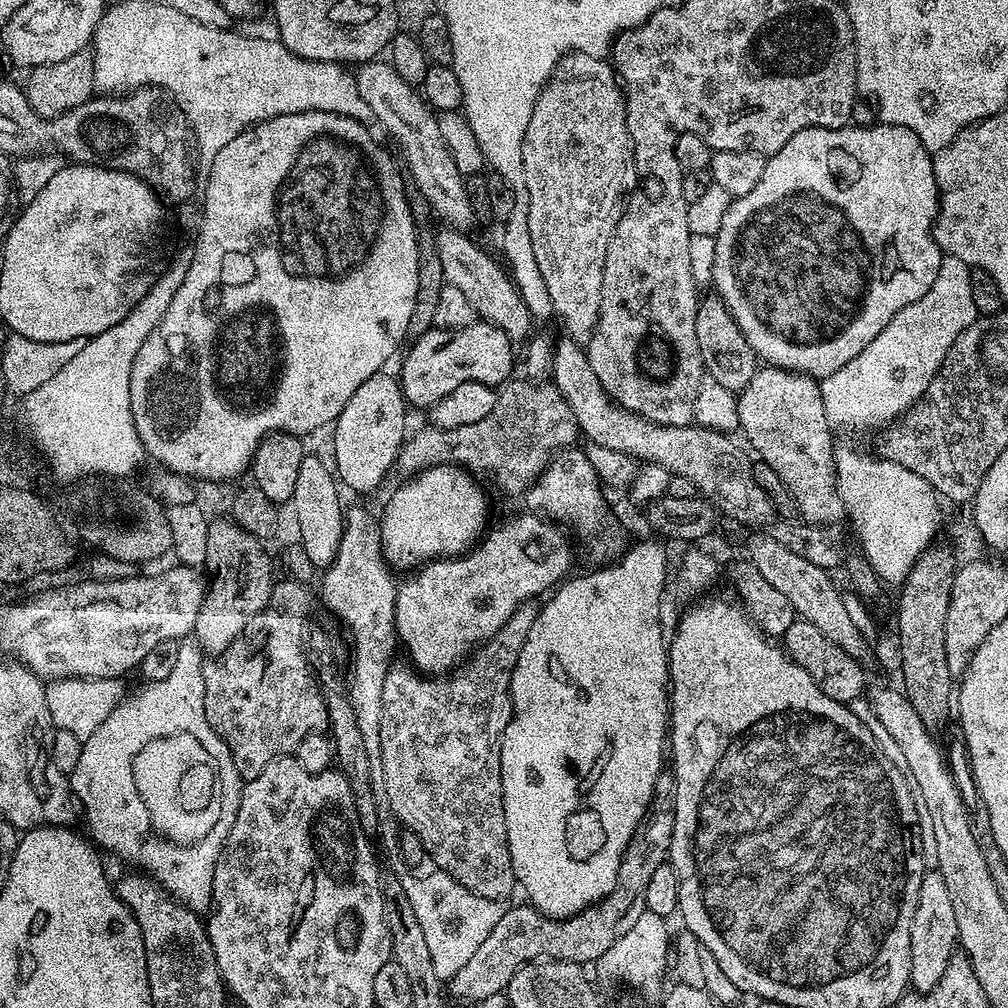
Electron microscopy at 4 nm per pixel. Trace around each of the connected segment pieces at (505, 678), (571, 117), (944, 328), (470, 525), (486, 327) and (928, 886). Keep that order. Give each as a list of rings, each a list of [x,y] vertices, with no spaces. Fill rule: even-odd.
[[[509,622],[501,626],[498,634],[479,645],[475,655],[447,678],[425,678],[407,663],[393,663],[382,682],[378,776],[384,779],[384,796],[388,799],[389,810],[404,823],[407,831],[418,834],[427,859],[433,860],[439,871],[453,876],[466,890],[498,901],[503,901],[504,896],[517,887],[506,838],[500,743],[512,718],[512,671],[526,642],[526,634],[530,634],[530,623],[522,623],[517,632],[514,625]],[[491,652],[508,652],[508,656],[495,660],[488,656]],[[483,684],[488,688],[500,688],[500,693],[495,696],[492,692],[483,692],[480,689]],[[492,815],[496,815],[496,824],[484,824]]]
[[[577,56],[575,59],[563,58],[560,61],[556,73],[560,79],[548,88],[537,104],[536,112],[530,114],[530,126],[526,126],[526,138],[522,142],[522,174],[526,174],[526,190],[530,194],[530,206],[528,207],[528,225],[530,226],[530,238],[534,242],[534,262],[538,262],[538,270],[542,270],[542,282],[546,282],[546,294],[550,296],[552,310],[555,319],[560,319],[564,327],[563,335],[569,340],[575,340],[577,344],[584,346],[592,332],[596,329],[596,323],[600,317],[600,303],[602,302],[602,270],[606,266],[606,250],[610,246],[610,238],[618,226],[618,222],[624,213],[624,205],[632,191],[638,187],[636,178],[636,163],[634,162],[634,146],[630,138],[630,130],[626,126],[626,106],[624,105],[624,90],[618,79],[618,73],[607,59],[598,56]]]
[[[945,255],[930,290],[926,290],[918,302],[910,302],[910,306],[898,310],[898,314],[886,322],[886,330],[882,330],[882,334],[878,334],[878,338],[874,338],[874,342],[870,342],[862,354],[850,358],[842,370],[834,370],[834,374],[819,381],[822,406],[828,415],[829,424],[837,429],[853,428],[856,432],[875,433],[899,420],[923,396],[934,376],[940,373],[946,354],[950,346],[954,346],[958,334],[962,334],[962,330],[969,328],[978,318],[971,290],[971,272],[966,262]]]
[[[443,464],[405,479],[379,517],[380,551],[393,569],[412,570],[429,560],[463,556],[489,527],[488,500],[471,472]]]
[[[477,322],[455,330],[445,330],[433,326],[427,332],[415,337],[411,343],[412,349],[405,354],[404,365],[401,366],[400,372],[398,371],[400,390],[411,407],[413,404],[416,408],[431,409],[433,404],[446,398],[446,394],[450,394],[450,390],[462,386],[462,382],[482,382],[500,386],[513,375],[512,348],[514,348],[514,342],[501,328],[495,328],[493,324],[487,322]]]
[[[925,871],[922,886],[918,886],[918,906],[914,906],[914,922],[910,922],[910,974],[911,987],[917,993],[927,994],[938,986],[946,966],[958,948],[958,922],[954,918],[954,905],[942,874]]]

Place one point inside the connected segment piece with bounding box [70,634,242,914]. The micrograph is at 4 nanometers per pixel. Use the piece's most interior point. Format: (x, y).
(120, 760)

